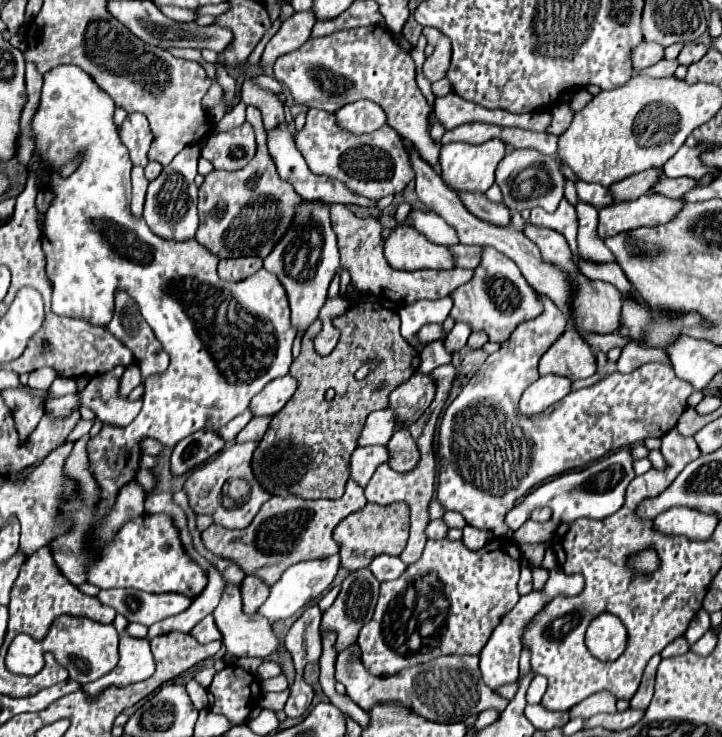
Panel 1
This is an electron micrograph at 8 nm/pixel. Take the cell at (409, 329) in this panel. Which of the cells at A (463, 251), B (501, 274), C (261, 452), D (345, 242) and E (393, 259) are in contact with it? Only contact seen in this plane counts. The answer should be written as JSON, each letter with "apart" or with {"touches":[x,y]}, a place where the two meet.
{"A":"apart","B":{"touches":[452,305]},"C":{"touches":[402,335]},"D":{"touches":[422,299]},"E":"apart"}

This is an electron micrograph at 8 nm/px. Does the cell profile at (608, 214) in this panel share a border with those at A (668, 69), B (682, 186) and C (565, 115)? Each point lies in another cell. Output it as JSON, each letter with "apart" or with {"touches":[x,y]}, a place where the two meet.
{"A":"apart","B":{"touches":[664,195]},"C":"apart"}

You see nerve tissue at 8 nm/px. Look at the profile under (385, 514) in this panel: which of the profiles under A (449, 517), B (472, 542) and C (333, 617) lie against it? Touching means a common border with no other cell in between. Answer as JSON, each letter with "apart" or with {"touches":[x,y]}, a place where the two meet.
{"A":"apart","B":"apart","C":{"touches":[358,569]}}

